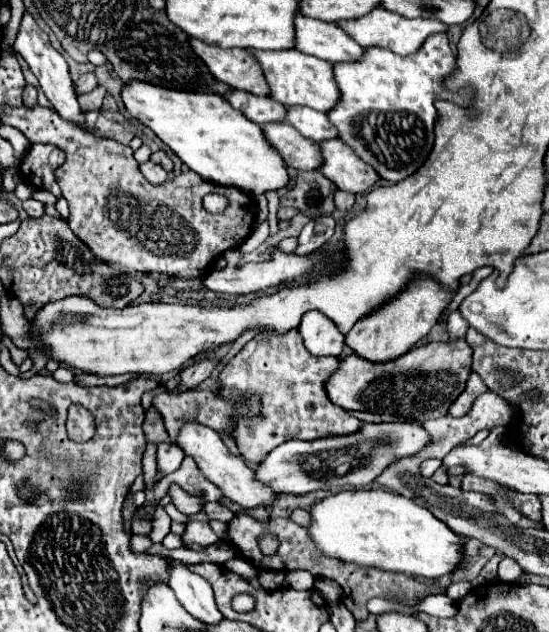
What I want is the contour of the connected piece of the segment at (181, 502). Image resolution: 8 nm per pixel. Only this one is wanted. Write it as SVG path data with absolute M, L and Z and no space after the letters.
M170 485L170 491L168 495L172 497L172 503L176 505L176 509L184 515L196 515L202 511L202 501L194 495L188 495L186 491L182 491L178 485Z

